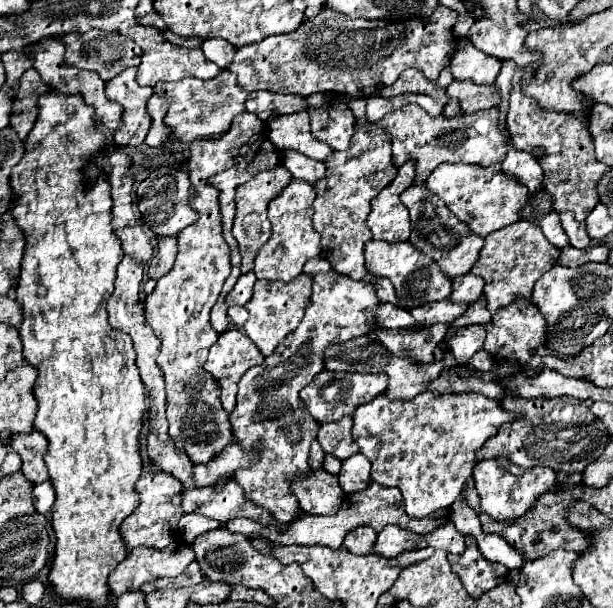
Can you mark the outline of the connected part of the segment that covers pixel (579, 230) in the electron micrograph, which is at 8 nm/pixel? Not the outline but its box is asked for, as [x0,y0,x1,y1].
[560,212,592,248]

